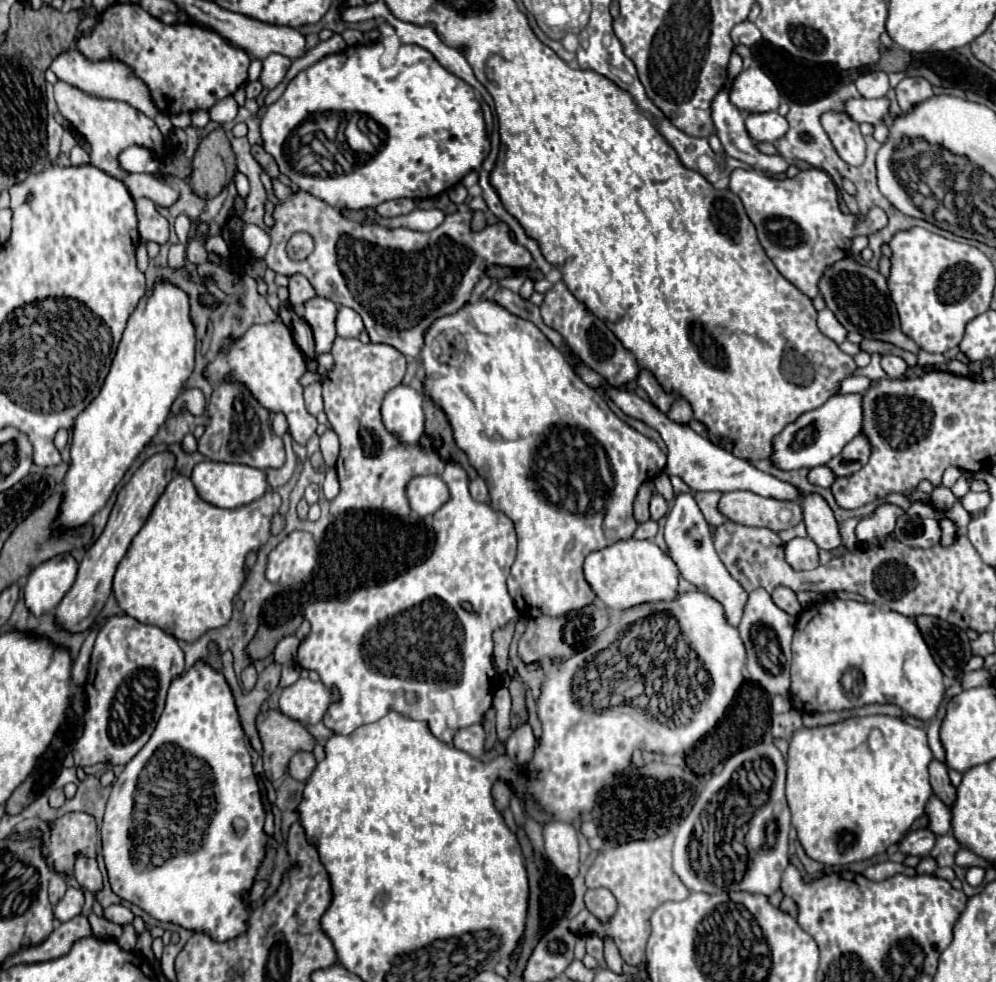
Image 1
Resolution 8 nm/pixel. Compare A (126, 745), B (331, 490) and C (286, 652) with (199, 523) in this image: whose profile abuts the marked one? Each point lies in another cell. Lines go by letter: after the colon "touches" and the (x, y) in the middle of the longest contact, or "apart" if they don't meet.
A: touches (150, 624)
B: apart
C: apart

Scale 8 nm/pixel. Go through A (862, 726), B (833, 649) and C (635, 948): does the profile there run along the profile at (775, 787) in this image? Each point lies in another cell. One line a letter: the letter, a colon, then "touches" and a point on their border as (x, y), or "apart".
A: touches (784, 791)
B: apart
C: touches (673, 868)

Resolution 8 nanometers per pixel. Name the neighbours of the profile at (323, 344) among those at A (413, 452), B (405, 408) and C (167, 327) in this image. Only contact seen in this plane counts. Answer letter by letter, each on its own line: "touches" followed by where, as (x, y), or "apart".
A: touches (332, 344)
B: apart
C: apart

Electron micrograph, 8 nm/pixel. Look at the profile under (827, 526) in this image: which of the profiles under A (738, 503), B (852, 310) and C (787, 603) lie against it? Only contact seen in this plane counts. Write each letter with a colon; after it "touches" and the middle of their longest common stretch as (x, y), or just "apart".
A: touches (801, 511)
B: apart
C: apart

